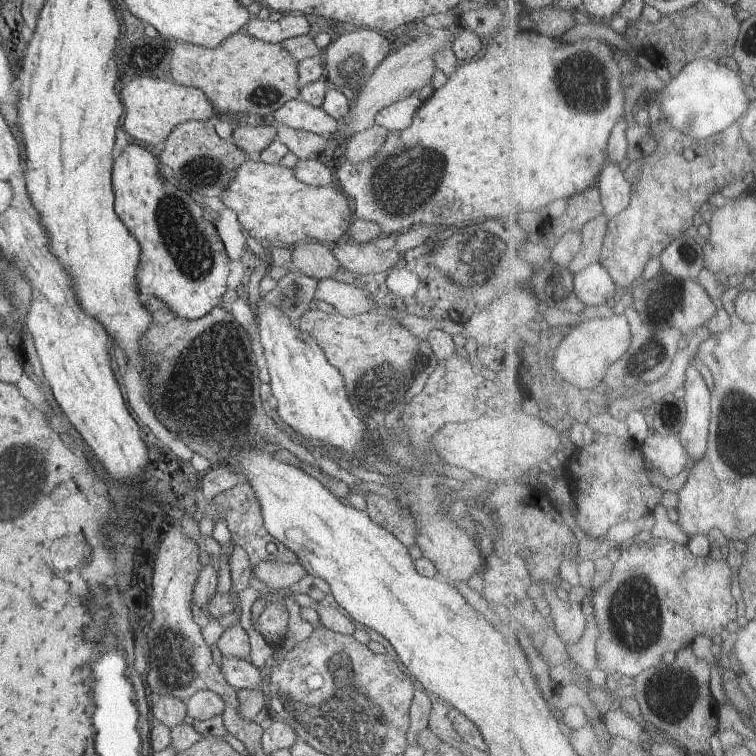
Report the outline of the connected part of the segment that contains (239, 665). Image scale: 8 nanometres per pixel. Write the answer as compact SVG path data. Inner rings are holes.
M216 653L216 661L219 664L226 682L235 689L258 688L262 686L262 678L257 668L247 659L226 658Z

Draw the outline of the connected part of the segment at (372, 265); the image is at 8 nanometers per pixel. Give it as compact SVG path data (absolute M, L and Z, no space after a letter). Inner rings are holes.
M349 237L338 242L333 254L343 271L357 275L390 272L405 258L398 250L382 249L374 242L358 243Z

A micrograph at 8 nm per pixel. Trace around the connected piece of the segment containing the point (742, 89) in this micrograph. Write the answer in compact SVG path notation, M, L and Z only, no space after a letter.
M712 59L697 60L690 63L678 78L671 79L664 96L660 97L662 116L686 134L706 140L736 124L750 110L754 100L748 98L747 86L740 72Z

